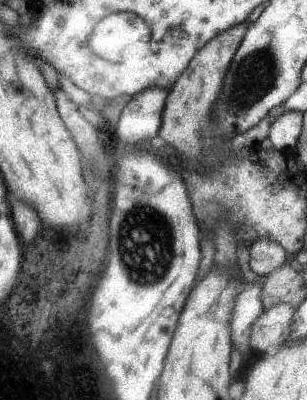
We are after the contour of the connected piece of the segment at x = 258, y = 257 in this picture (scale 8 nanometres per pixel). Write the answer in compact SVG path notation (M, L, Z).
M258 238L248 246L249 268L261 278L277 270L279 266L288 262L283 248L269 238Z

